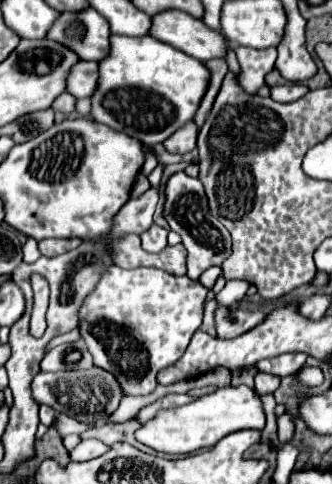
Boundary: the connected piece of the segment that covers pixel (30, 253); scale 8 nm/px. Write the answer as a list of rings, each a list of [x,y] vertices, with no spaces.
[[[28,239],[24,245],[24,261],[26,263],[34,263],[40,257],[40,249],[38,249],[38,241],[36,239]]]

